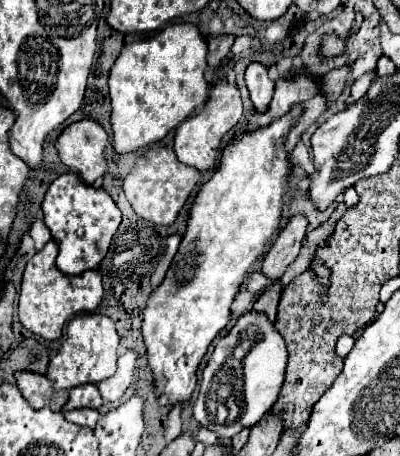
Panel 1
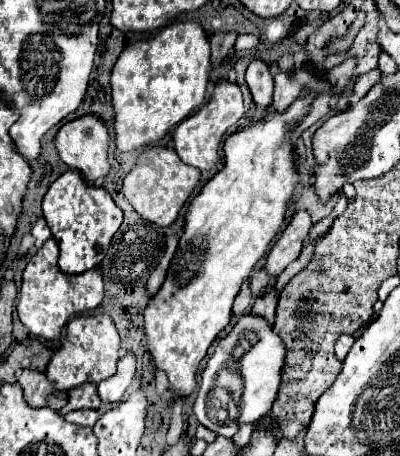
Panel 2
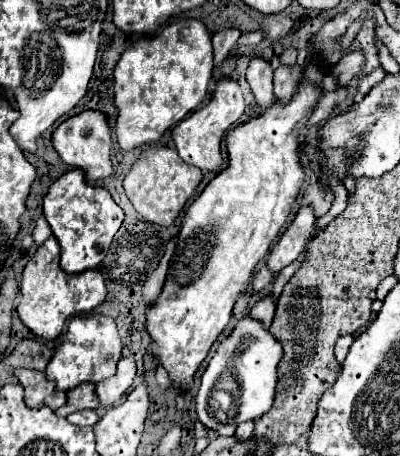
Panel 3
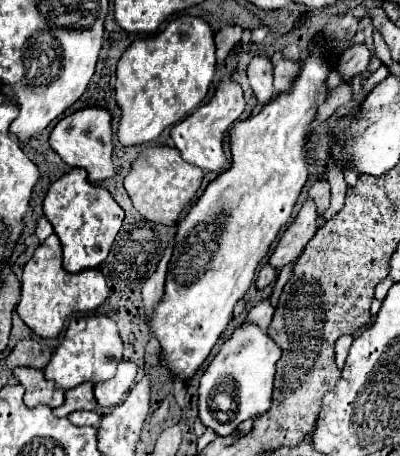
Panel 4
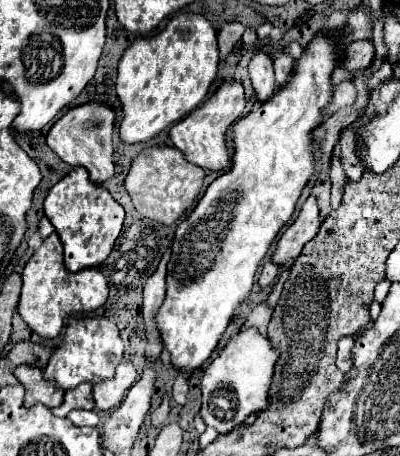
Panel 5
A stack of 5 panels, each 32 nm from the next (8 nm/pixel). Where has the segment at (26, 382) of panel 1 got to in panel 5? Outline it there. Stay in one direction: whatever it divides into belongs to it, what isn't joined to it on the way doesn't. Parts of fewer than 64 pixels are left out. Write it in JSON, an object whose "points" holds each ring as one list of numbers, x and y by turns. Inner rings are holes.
{"points":[[20,366,16,368,14,376,20,380,20,384,26,388,26,396,24,396,24,404,30,408,34,404,46,404,50,408,58,406,62,400,56,384,52,384,50,380,44,380,42,370,40,368,28,368,28,366]]}

